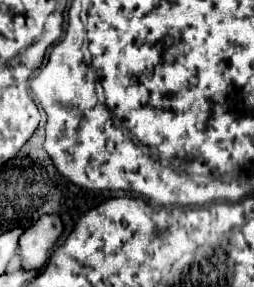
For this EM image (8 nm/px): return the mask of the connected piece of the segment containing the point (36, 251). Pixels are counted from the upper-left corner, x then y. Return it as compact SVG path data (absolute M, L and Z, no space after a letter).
M56 214L40 216L38 222L26 228L18 240L18 252L24 270L38 270L46 264L56 240L62 234L62 222Z

